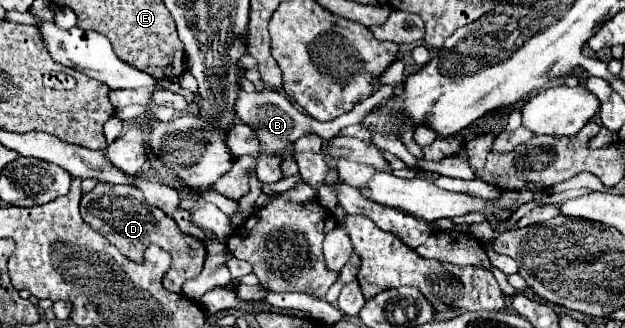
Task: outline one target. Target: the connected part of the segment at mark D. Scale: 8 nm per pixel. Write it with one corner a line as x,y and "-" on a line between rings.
98,183
92,191
82,195
80,201
80,213
82,219
96,229
100,235
104,235
112,245
120,249
122,255
126,255
132,261
140,261
146,247
150,243
158,243
172,255
170,271
164,277
164,287
174,293
182,293
182,285
196,277
202,271
204,259
206,259
206,247
196,237
190,237
182,233
174,219
170,219
162,209
150,207
142,195
140,189
132,185
112,185
112,183

